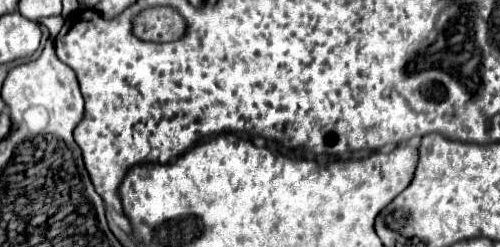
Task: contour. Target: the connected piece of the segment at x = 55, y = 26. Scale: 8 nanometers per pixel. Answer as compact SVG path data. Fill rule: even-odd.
M62 16L53 17L52 20L38 20L39 25L44 25L49 29L50 38L55 39L63 27L65 20Z

